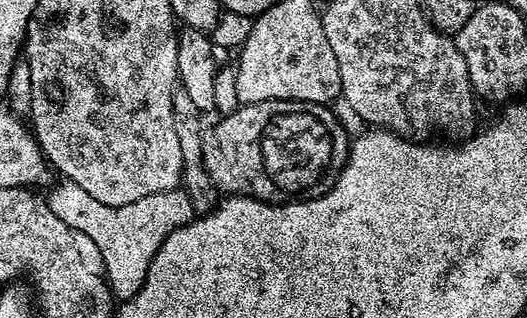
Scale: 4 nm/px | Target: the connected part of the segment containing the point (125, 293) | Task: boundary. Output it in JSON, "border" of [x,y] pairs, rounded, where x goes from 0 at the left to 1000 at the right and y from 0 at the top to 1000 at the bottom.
{"border":[[[121,569],[116,579],[114,601],[89,616],[91,654],[102,682],[133,708],[133,720],[148,720],[148,733],[163,733],[163,745],[178,758],[186,796],[194,796],[205,899],[228,947],[252,940],[264,921],[296,789],[326,733],[368,686],[362,619],[349,594],[288,607],[285,619],[247,632],[247,645],[211,651],[194,645],[194,632],[178,632],[178,619],[146,575]]]}

